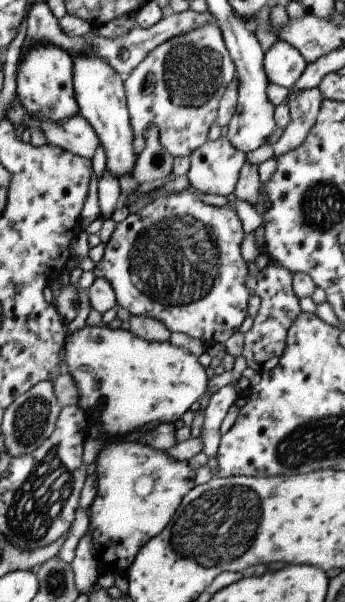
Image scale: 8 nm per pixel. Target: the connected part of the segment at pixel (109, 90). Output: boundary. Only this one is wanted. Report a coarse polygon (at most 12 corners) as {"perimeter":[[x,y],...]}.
{"perimeter":[[98,55],[73,61],[78,114],[118,181],[136,151],[123,81]]}

